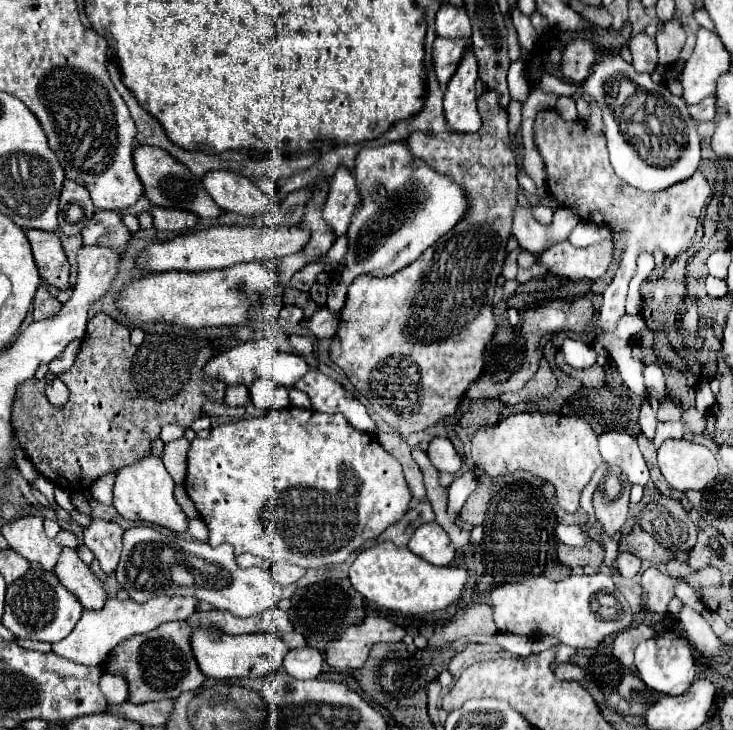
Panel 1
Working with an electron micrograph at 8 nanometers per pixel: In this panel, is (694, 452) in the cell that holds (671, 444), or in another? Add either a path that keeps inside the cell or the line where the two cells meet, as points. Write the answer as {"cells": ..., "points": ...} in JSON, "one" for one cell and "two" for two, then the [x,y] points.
{"cells":"one","points":[[683,447]]}

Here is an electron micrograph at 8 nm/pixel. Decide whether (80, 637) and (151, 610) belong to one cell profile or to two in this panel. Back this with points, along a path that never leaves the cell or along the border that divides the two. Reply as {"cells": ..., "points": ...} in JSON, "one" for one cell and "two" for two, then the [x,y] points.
{"cells":"one","points":[[129,619]]}

